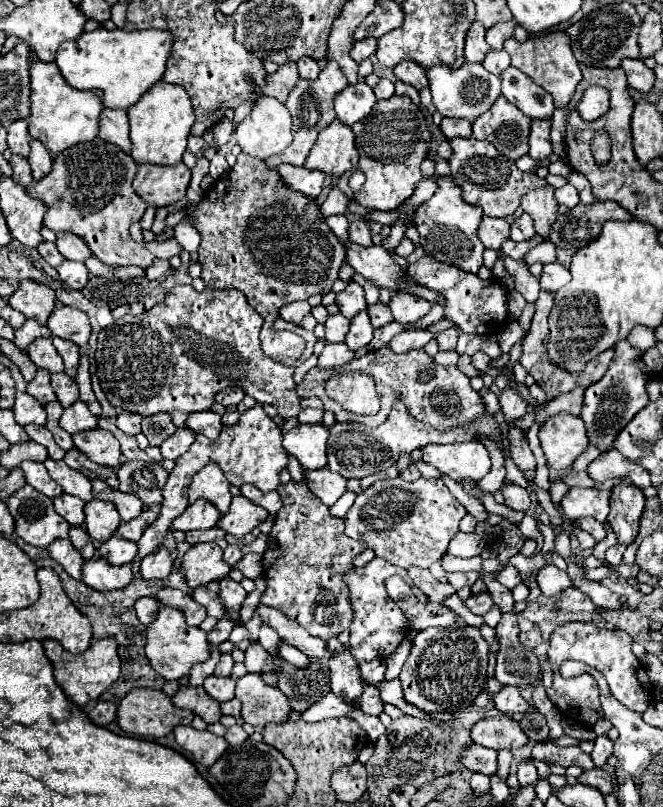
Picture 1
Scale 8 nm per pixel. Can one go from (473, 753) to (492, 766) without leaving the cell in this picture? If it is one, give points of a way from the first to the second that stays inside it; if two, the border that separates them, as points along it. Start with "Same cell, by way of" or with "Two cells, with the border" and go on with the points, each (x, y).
Same cell, by way of (492, 763)

